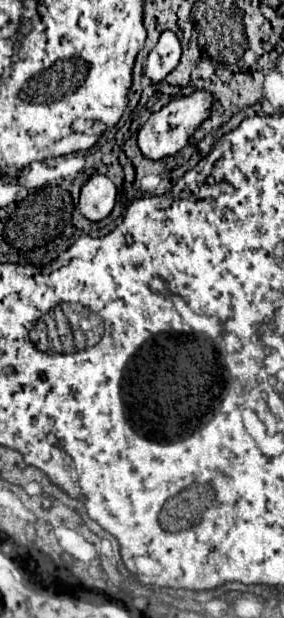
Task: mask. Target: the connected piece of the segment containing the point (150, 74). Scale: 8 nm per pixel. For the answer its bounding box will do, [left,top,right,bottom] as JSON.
[145,30,181,82]

